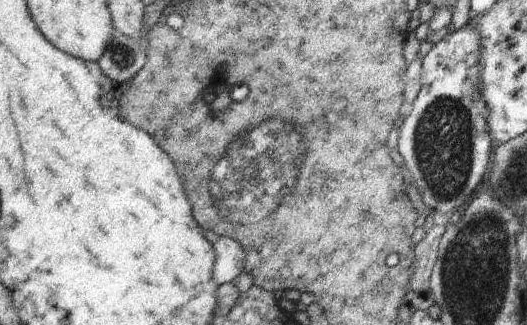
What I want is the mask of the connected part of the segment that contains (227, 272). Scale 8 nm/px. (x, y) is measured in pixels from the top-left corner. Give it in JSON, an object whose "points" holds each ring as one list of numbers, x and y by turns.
{"points":[[221,236,214,245,218,256,215,268,217,282,222,285,236,281,247,266,247,251,244,246,237,239,228,236]]}

